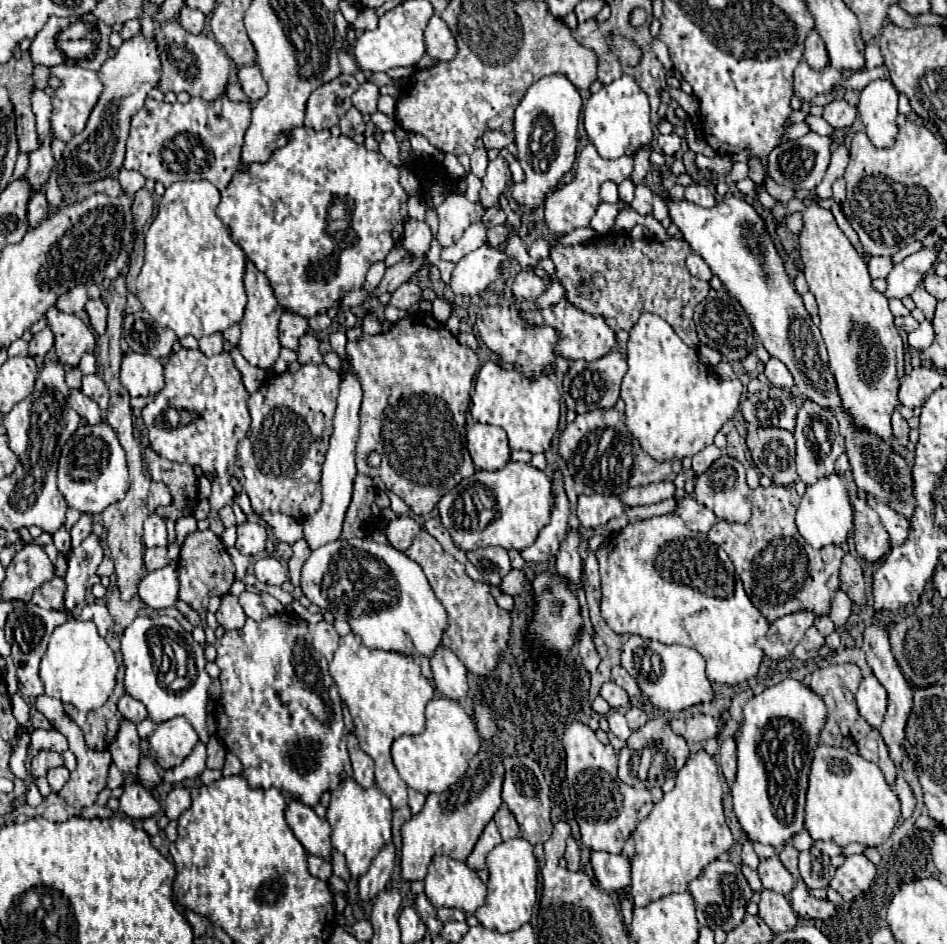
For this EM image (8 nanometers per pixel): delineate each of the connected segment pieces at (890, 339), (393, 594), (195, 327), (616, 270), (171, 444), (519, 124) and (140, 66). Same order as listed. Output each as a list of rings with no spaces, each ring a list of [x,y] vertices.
[[[811,190],[811,196],[805,198],[803,230],[799,234],[799,252],[805,264],[803,272],[809,282],[811,294],[819,304],[821,334],[829,350],[829,368],[837,380],[843,408],[855,418],[855,424],[871,430],[883,440],[891,440],[891,412],[897,406],[899,378],[903,376],[903,342],[893,324],[893,314],[889,310],[887,298],[871,286],[871,276],[867,272],[867,260],[857,254],[847,236],[837,226],[833,212],[817,204],[817,192]]]
[[[351,538],[335,540],[327,546],[321,546],[311,552],[303,564],[301,576],[303,594],[317,604],[321,610],[327,610],[335,620],[343,618],[349,622],[351,630],[361,636],[367,648],[377,648],[385,652],[399,652],[405,656],[425,656],[433,658],[435,650],[441,646],[443,634],[447,630],[447,612],[443,604],[435,598],[421,566],[407,558],[403,552],[395,550],[391,544],[377,544],[371,538]]]
[[[209,180],[197,182],[175,182],[171,184],[159,204],[159,212],[145,232],[145,254],[143,268],[137,276],[137,298],[143,308],[155,318],[163,328],[171,328],[179,338],[195,336],[197,340],[223,332],[229,326],[241,322],[243,310],[247,304],[243,274],[245,274],[245,252],[231,240],[229,228],[215,214],[221,196],[215,184]]]
[[[611,232],[591,244],[555,246],[551,260],[555,262],[555,276],[565,288],[565,298],[587,314],[603,316],[611,330],[629,332],[639,314],[651,312],[669,322],[687,346],[697,348],[693,310],[711,286],[689,274],[685,266],[689,254],[693,250],[685,240],[635,240],[629,234]]]
[[[181,348],[179,352],[173,352],[169,362],[165,364],[165,380],[167,384],[163,386],[163,390],[141,412],[143,422],[149,430],[151,448],[167,460],[201,466],[201,470],[211,476],[209,528],[215,534],[221,534],[225,526],[219,520],[217,512],[223,506],[233,504],[235,498],[229,482],[235,470],[237,442],[247,434],[251,424],[251,416],[247,410],[249,392],[245,390],[241,372],[235,368],[229,352],[207,358],[199,350]]]
[[[551,74],[537,80],[523,96],[515,110],[515,142],[519,150],[517,160],[525,170],[525,180],[513,186],[513,198],[521,206],[535,210],[551,190],[559,188],[559,178],[571,170],[577,152],[581,106],[579,90],[563,74]]]
[[[141,30],[133,38],[125,40],[121,48],[115,52],[115,56],[101,66],[99,78],[105,90],[97,106],[93,108],[85,130],[75,138],[71,138],[71,142],[67,142],[67,148],[63,152],[63,156],[67,158],[65,176],[69,178],[71,186],[107,178],[113,174],[113,170],[121,168],[125,158],[125,140],[129,134],[129,122],[133,114],[137,114],[143,108],[143,102],[147,100],[149,90],[157,86],[159,76],[161,76],[161,60],[159,60],[157,38],[149,40],[143,36]]]

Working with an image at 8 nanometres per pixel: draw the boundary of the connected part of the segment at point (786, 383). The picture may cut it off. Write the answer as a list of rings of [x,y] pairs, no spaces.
[[[771,358],[767,364],[765,364],[765,376],[767,380],[777,386],[777,388],[793,388],[793,378],[791,378],[791,372],[787,370],[787,366],[775,358]]]

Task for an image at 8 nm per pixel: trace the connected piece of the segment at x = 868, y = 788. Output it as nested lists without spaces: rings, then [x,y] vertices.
[[[819,744],[809,772],[805,828],[813,840],[831,840],[839,846],[863,842],[871,848],[881,846],[901,816],[899,798],[885,782],[877,764],[851,754],[845,748]]]

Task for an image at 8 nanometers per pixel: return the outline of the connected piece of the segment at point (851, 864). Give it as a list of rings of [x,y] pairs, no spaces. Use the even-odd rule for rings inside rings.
[[[853,854],[847,856],[843,866],[837,868],[831,880],[831,888],[837,890],[843,896],[843,900],[849,902],[871,886],[875,874],[877,874],[877,866],[867,856]]]

